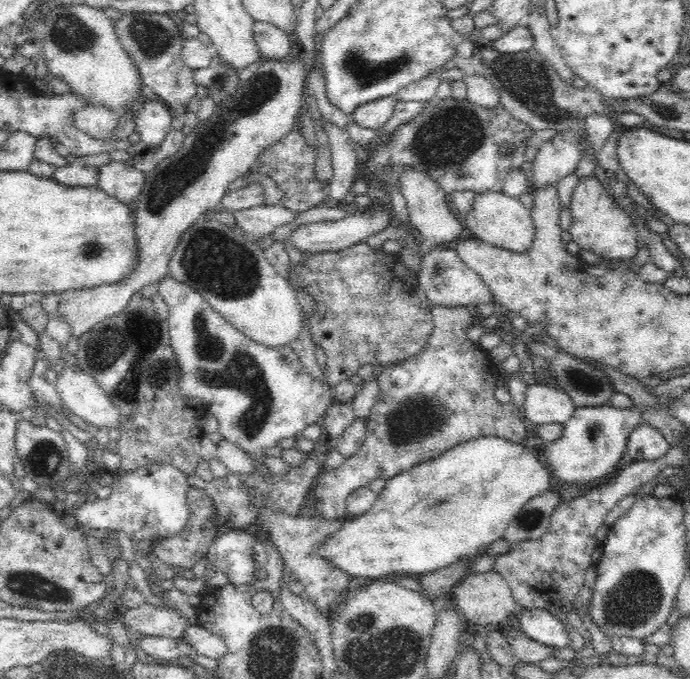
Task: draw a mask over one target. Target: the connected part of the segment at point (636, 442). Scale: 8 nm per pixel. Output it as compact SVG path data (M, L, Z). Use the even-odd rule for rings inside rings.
M642 424L631 433L625 454L634 461L652 461L666 456L671 448L656 428Z

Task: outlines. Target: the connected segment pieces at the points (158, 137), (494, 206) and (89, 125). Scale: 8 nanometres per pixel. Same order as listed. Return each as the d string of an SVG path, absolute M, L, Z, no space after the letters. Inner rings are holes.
M150 97L142 104L135 127L140 135L141 142L150 146L160 146L171 130L170 122L174 120L171 111L163 102Z
M502 192L476 194L472 210L460 218L464 223L467 236L504 250L516 251L516 254L530 250L534 236L536 236L531 210L525 208L519 198L512 198L511 195Z
M86 105L73 114L73 125L98 140L108 140L116 130L118 116L107 106Z

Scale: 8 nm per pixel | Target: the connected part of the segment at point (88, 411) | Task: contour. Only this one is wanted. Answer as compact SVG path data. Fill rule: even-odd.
M64 364L64 370L57 376L54 386L63 404L78 418L94 425L98 430L108 428L111 433L116 432L120 424L120 412L112 405L111 399L102 391L96 380L90 374L84 373L78 364Z

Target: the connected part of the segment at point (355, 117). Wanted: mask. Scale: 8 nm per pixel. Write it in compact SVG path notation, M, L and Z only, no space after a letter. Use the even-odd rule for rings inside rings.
M394 97L378 98L359 106L349 117L356 124L376 130L388 122L396 110L398 100Z

